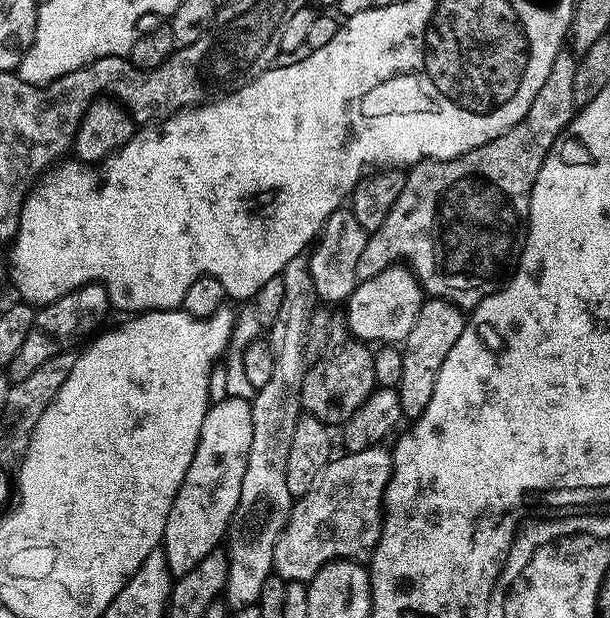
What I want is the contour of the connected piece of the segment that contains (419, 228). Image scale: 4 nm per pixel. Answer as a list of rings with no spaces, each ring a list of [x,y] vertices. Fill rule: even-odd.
[[[571,52],[557,53],[542,89],[538,95],[534,95],[534,103],[530,103],[530,111],[526,111],[526,115],[518,124],[510,127],[510,131],[461,157],[449,161],[429,159],[407,170],[404,186],[396,202],[390,207],[382,227],[375,229],[367,238],[362,255],[358,258],[357,282],[378,275],[378,271],[390,268],[399,259],[412,270],[429,298],[448,301],[462,311],[475,309],[482,299],[500,288],[518,253],[534,179],[538,179],[542,163],[553,152],[555,145],[552,144],[556,136],[567,130],[568,122],[574,116],[575,62]]]

